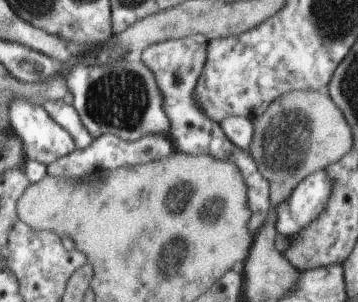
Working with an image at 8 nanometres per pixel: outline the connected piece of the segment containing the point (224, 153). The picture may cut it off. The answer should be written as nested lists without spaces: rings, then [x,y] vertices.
[[[199,34],[194,37],[157,42],[141,52],[141,59],[154,72],[154,76],[157,76],[158,84],[164,93],[165,111],[173,123],[167,136],[173,141],[176,150],[187,155],[205,154],[213,156],[216,160],[235,164],[241,169],[245,183],[248,185],[248,205],[252,213],[248,226],[250,227],[250,232],[256,234],[262,224],[266,222],[268,212],[270,212],[268,180],[262,176],[261,172],[258,172],[256,162],[252,159],[250,153],[238,148],[238,145],[235,145],[226,136],[221,123],[210,120],[210,117],[206,116],[205,112],[202,112],[202,108],[194,100],[194,88],[196,88],[198,79],[202,76],[204,64],[206,64],[209,41],[207,36]]]

